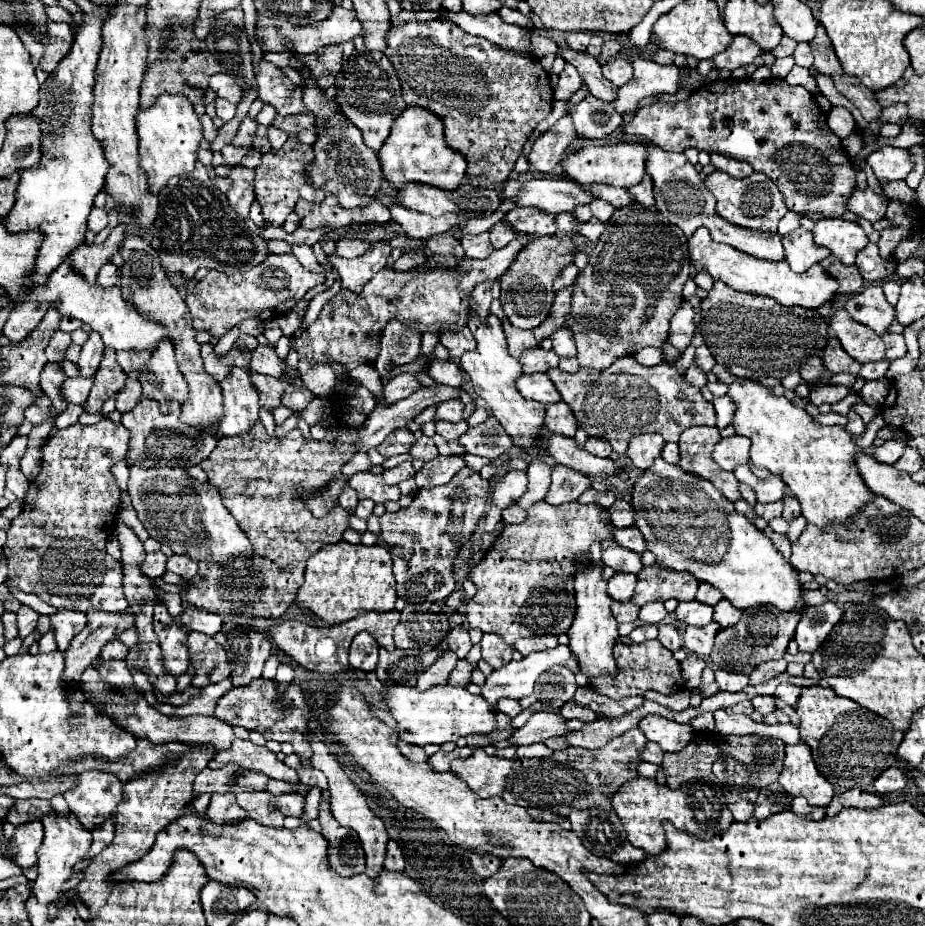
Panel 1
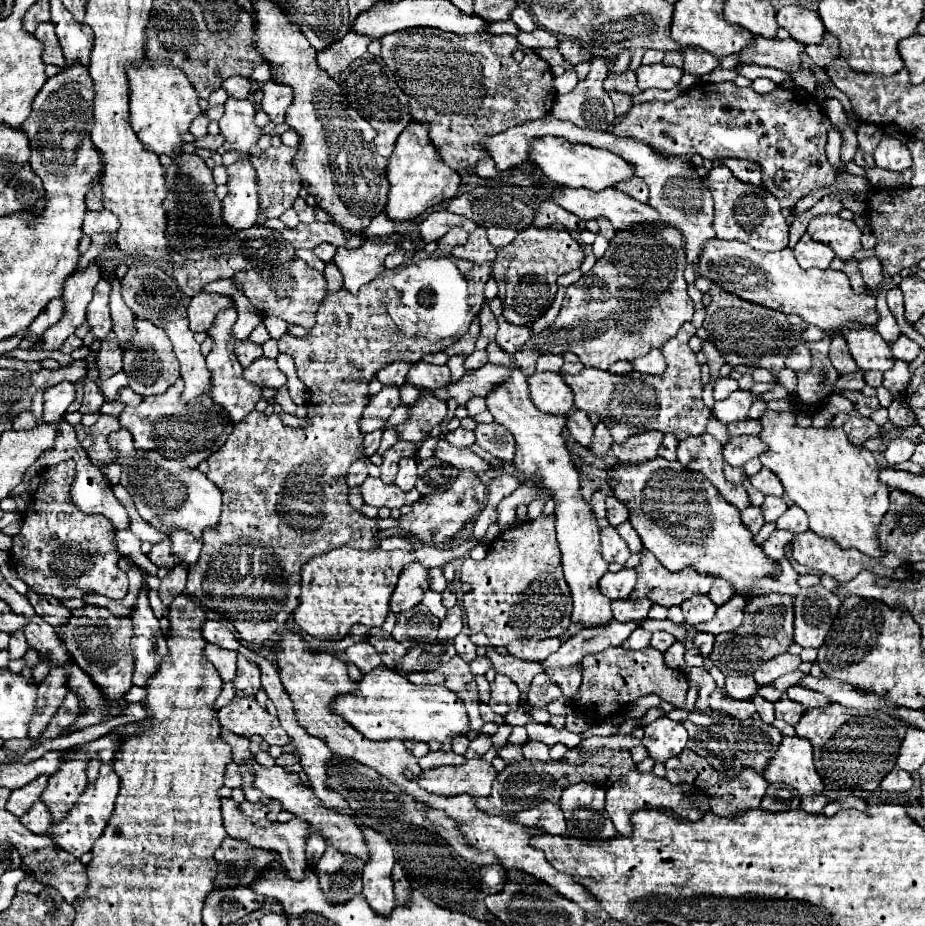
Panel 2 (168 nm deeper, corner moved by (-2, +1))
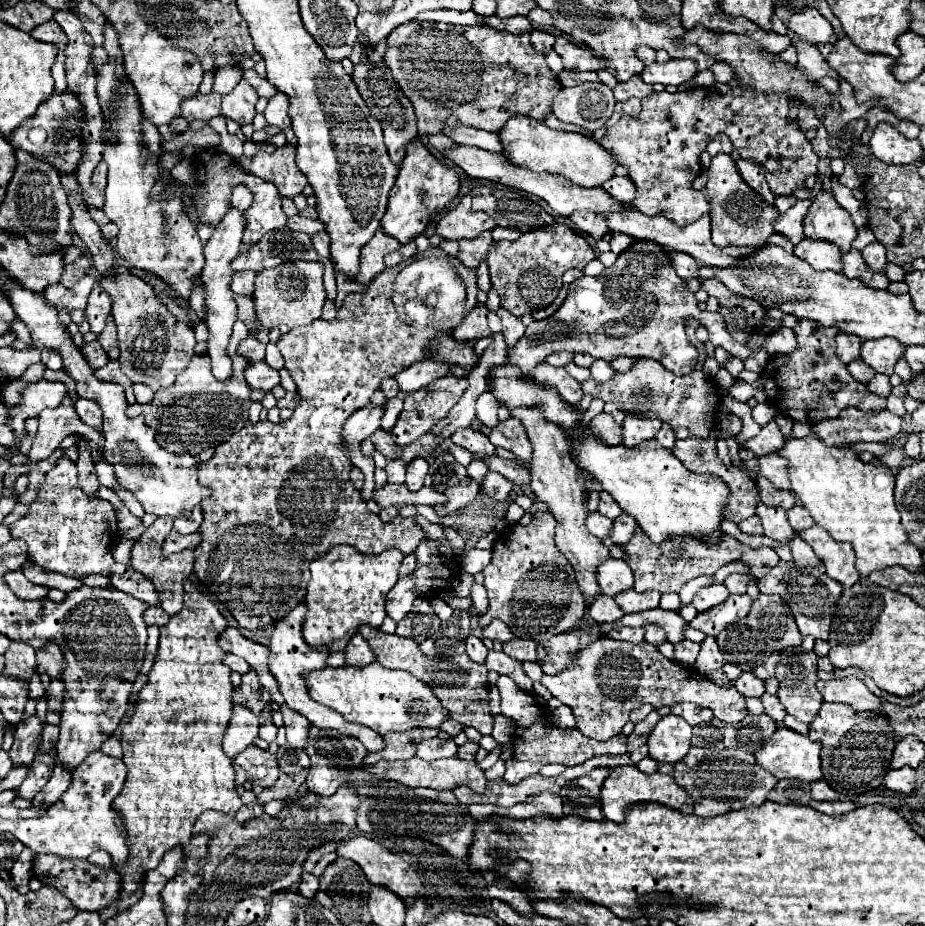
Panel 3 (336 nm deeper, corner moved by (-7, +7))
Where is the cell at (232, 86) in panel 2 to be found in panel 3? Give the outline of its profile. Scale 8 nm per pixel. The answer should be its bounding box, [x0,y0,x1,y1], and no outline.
[243,69,277,99]

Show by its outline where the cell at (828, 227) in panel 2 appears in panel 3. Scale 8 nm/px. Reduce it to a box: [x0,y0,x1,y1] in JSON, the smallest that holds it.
[803,191,857,253]

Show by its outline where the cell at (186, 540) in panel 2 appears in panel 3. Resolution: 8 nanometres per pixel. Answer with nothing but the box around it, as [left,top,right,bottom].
[175,507,203,535]

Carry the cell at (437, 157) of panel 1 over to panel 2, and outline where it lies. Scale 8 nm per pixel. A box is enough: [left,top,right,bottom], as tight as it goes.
[384,121,460,221]

